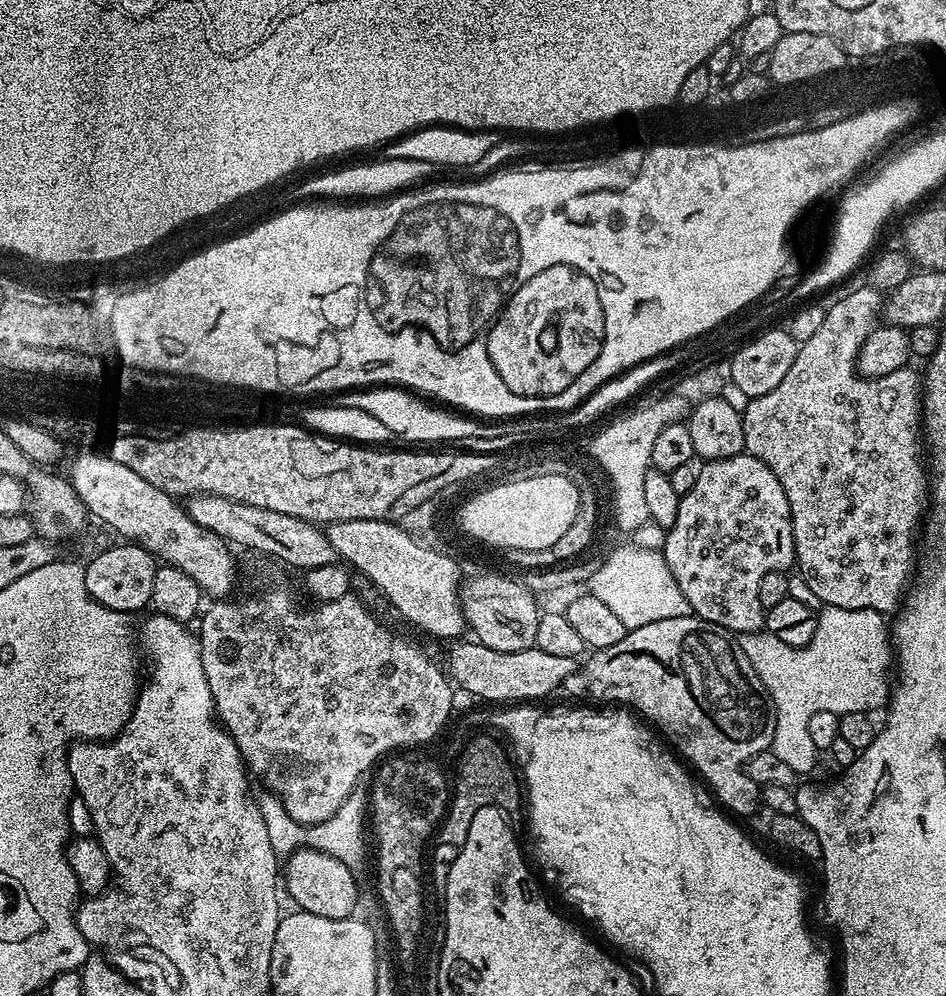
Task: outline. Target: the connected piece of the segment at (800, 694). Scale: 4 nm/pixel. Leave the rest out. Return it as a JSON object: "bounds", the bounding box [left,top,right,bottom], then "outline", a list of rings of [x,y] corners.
{"bounds":[739,607,890,774],"outline":[[[821,607],[814,638],[801,648],[782,642],[766,630],[743,633],[739,640],[776,714],[770,750],[798,774],[810,771],[816,764],[818,750],[810,738],[813,714],[822,714],[822,710],[837,714],[868,712],[879,704],[887,705],[890,699],[890,624],[881,613],[869,608]]]}

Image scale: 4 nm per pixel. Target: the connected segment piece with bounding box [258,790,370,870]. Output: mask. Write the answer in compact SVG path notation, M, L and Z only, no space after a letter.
M360 790L351 792L346 798L346 802L342 802L342 806L338 806L338 810L330 819L308 827L296 822L284 809L284 803L275 795L259 797L258 803L262 818L268 827L272 849L276 851L277 857L287 858L301 846L307 845L317 852L325 852L338 862L342 862L345 869L352 870L367 858L368 850L370 856L369 841L368 844L364 841L364 828L366 832L366 817L370 812L370 800L365 793L363 796Z

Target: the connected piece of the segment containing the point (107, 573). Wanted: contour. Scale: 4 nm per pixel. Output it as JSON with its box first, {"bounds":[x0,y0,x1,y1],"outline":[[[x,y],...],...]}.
{"bounds":[83,542,158,614],"outline":[[[116,542],[113,548],[100,552],[89,564],[83,565],[86,590],[99,604],[110,610],[133,614],[139,608],[148,608],[152,603],[154,574],[158,561],[147,548],[141,548],[135,542]]]}

